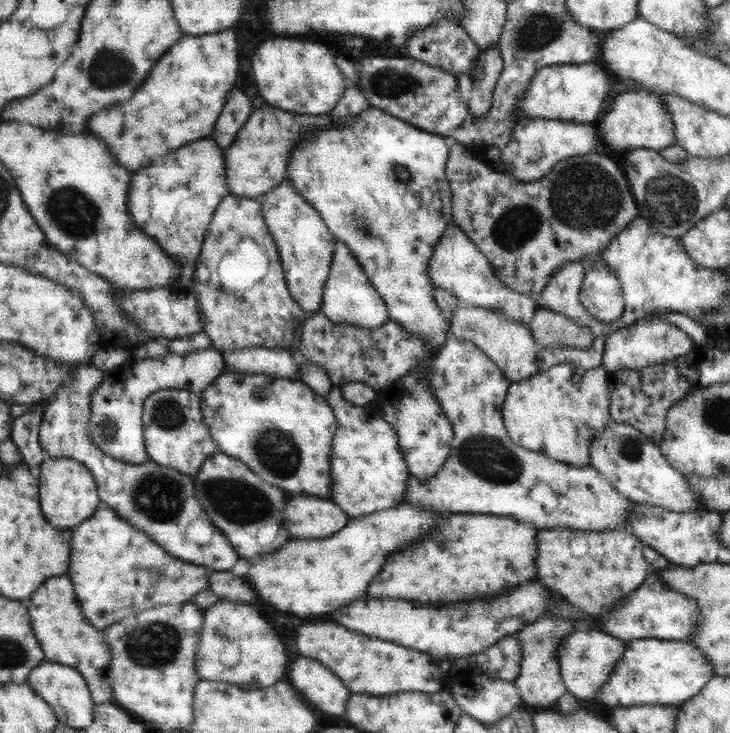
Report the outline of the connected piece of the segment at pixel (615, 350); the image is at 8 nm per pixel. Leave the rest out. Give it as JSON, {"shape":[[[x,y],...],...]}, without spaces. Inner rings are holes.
{"shape":[[[653,316],[637,320],[634,324],[615,330],[605,336],[605,347],[601,366],[608,373],[621,368],[641,369],[655,364],[672,362],[675,358],[687,355],[696,348],[695,342],[675,324]]]}

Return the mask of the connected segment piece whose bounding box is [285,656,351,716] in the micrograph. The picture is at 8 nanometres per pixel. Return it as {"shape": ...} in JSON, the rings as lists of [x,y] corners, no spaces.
{"shape":[[[298,656],[289,664],[286,680],[317,709],[318,712],[342,716],[351,692],[331,670],[320,661]]]}

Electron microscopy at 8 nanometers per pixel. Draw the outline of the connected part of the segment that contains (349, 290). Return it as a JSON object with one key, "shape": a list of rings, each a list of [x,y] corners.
{"shape":[[[340,242],[335,245],[329,275],[323,288],[322,304],[318,312],[333,323],[352,324],[360,328],[378,328],[389,320],[386,303],[372,286],[356,257]]]}

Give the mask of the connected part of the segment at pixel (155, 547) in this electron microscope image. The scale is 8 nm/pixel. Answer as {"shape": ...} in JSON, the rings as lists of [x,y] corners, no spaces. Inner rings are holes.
{"shape":[[[110,507],[97,508],[94,515],[72,528],[69,543],[71,551],[68,575],[76,600],[88,624],[92,624],[99,631],[104,631],[107,626],[145,608],[192,602],[192,598],[198,593],[209,588],[209,570],[167,553],[145,532],[121,519]]]}

